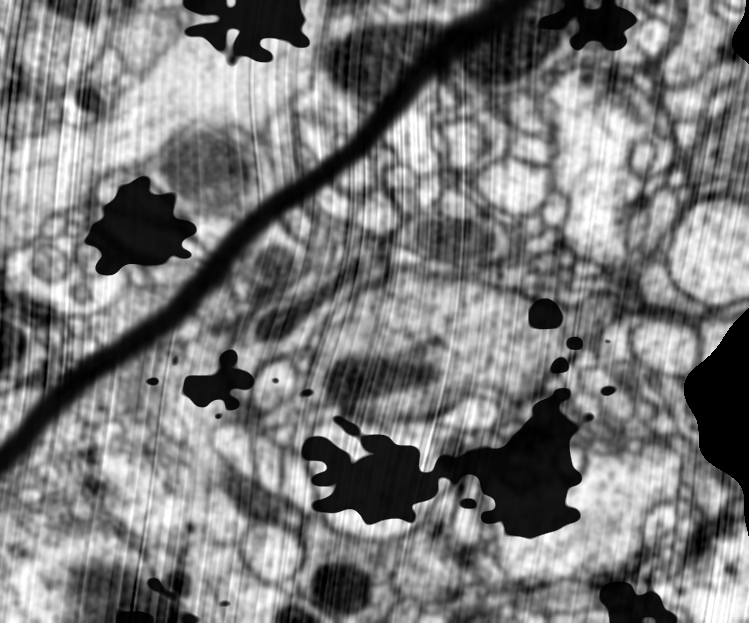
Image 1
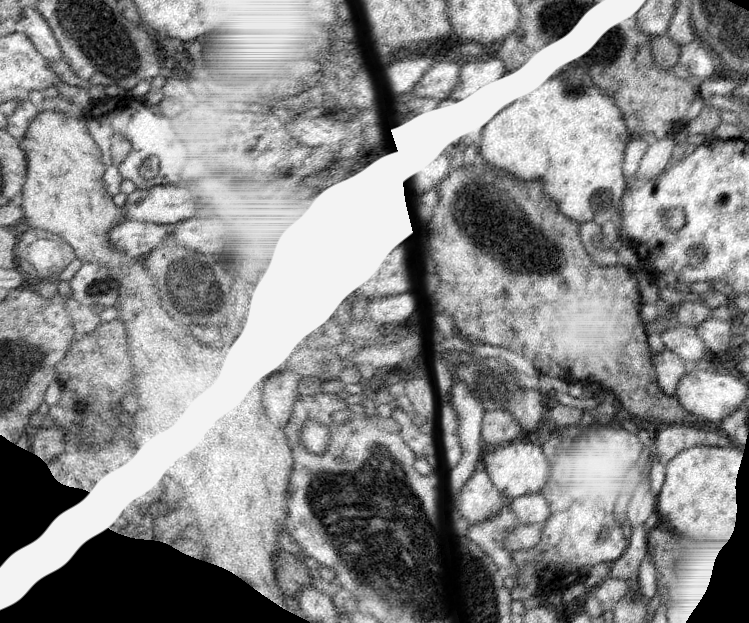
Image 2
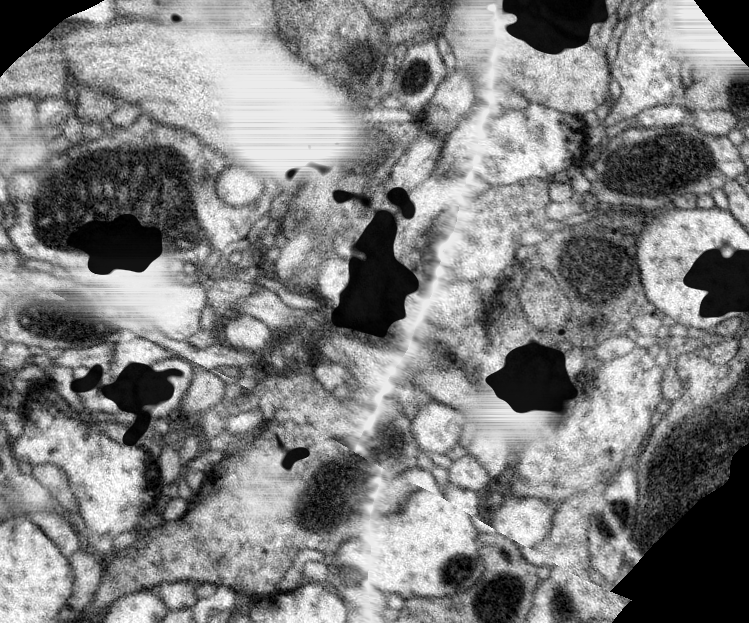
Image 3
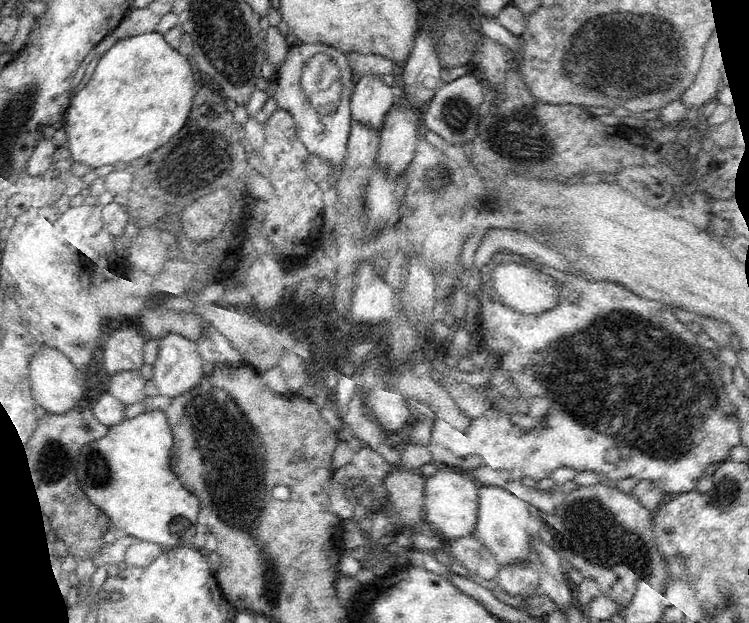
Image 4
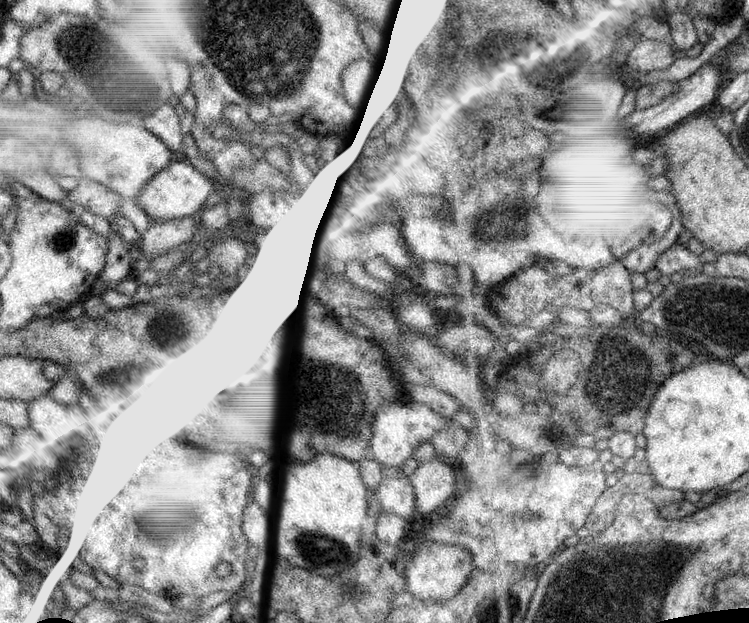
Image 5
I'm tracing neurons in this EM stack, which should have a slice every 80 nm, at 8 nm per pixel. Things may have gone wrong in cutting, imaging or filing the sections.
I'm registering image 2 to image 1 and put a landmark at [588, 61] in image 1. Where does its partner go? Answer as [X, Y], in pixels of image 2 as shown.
[525, 603]

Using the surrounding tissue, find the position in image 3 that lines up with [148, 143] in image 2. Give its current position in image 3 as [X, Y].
[532, 153]

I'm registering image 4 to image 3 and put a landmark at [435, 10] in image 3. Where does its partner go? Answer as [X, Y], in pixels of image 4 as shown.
[492, 53]

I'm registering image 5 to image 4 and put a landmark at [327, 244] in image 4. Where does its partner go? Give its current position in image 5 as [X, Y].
[483, 274]

